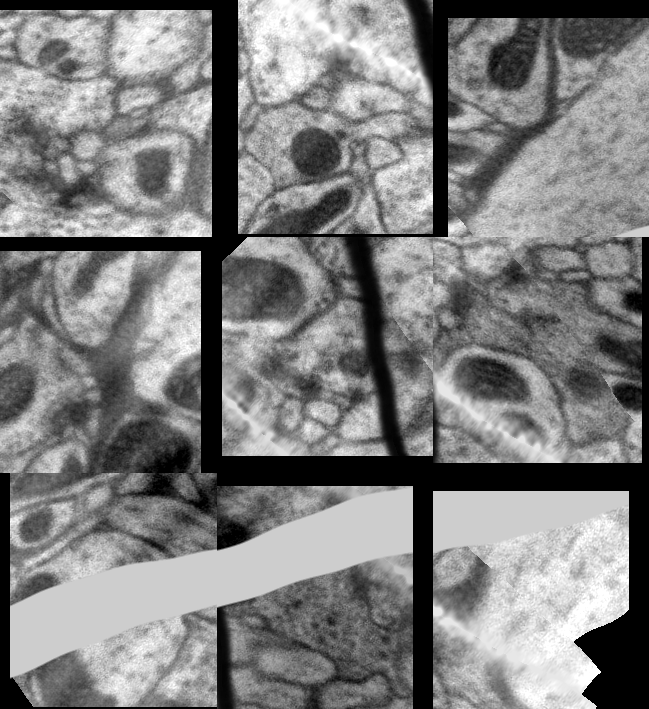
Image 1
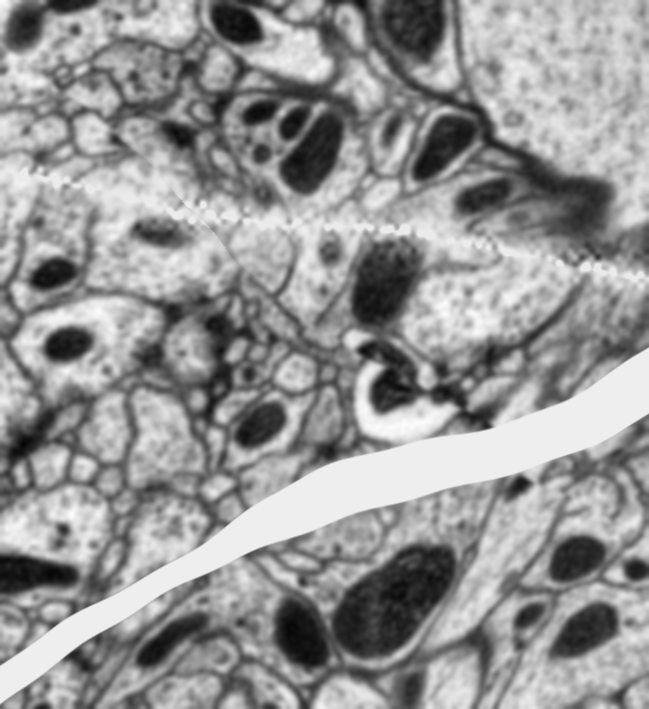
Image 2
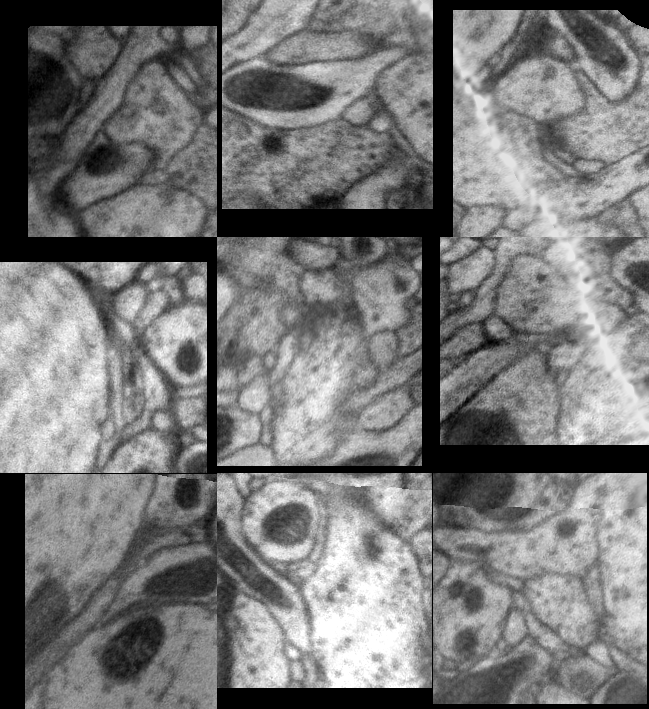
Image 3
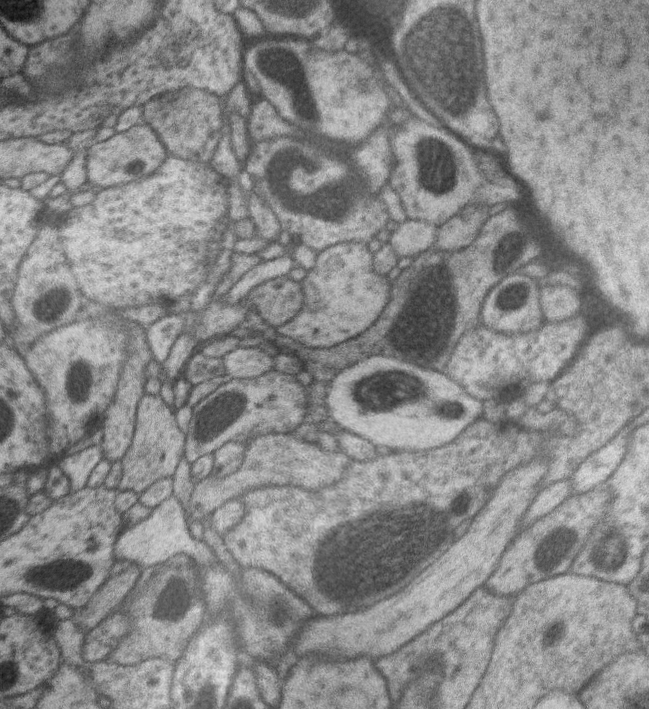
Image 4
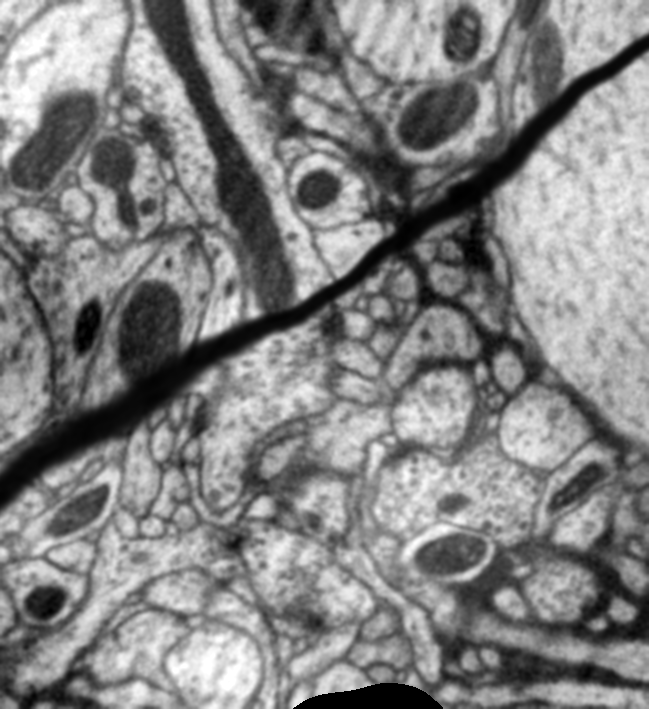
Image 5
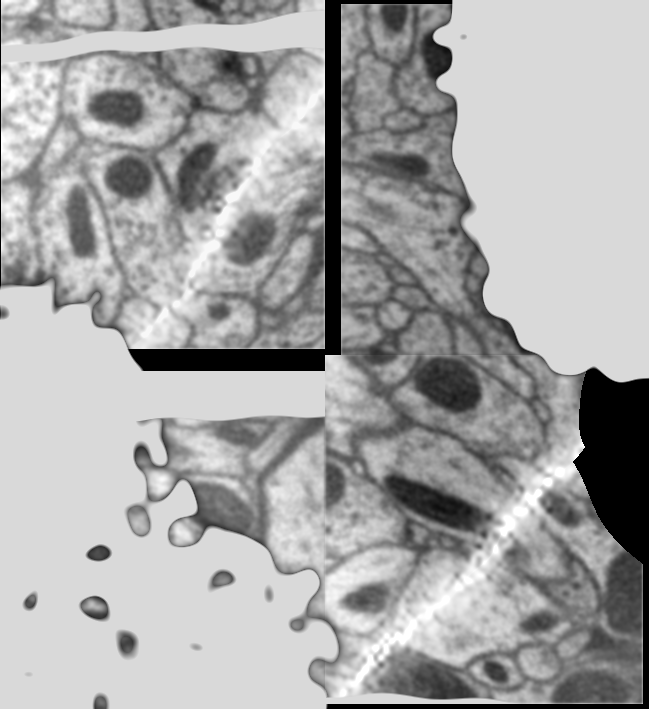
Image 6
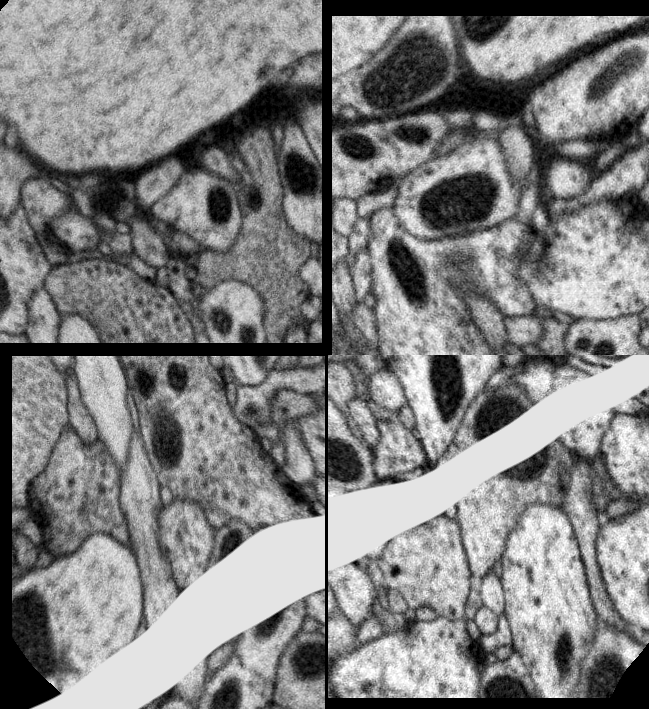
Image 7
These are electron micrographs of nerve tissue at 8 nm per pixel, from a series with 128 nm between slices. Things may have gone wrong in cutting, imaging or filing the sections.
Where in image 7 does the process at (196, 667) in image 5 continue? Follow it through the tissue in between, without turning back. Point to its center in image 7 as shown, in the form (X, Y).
(139, 492)

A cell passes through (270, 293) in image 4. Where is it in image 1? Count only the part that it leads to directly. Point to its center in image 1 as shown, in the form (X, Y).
(484, 262)

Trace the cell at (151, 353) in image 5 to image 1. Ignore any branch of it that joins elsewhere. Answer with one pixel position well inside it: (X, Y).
(400, 382)

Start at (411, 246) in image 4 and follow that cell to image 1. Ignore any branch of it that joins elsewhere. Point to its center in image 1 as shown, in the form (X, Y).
(611, 260)

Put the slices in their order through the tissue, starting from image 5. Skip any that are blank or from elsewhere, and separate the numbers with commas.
5, 3, 7, 1, 4, 2, 6

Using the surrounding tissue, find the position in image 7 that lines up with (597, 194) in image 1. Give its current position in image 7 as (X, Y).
(201, 16)

